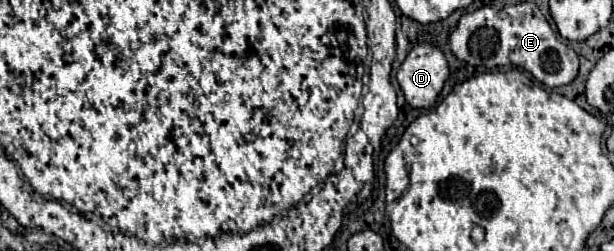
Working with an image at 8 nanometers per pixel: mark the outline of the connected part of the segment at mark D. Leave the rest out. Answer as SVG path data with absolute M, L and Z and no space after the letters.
M416 43L398 69L398 83L412 107L428 109L436 103L438 93L448 79L444 53L430 43Z

